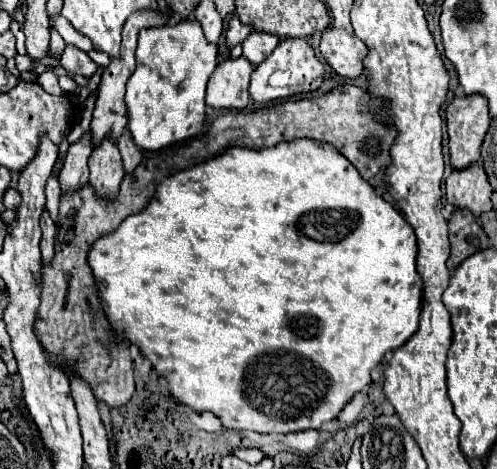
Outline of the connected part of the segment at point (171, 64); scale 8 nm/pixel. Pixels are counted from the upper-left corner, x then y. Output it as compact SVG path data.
M196 20L174 26L146 28L138 36L136 70L126 86L128 130L140 150L156 152L198 136L206 118L206 84L216 66L216 46L210 44Z

